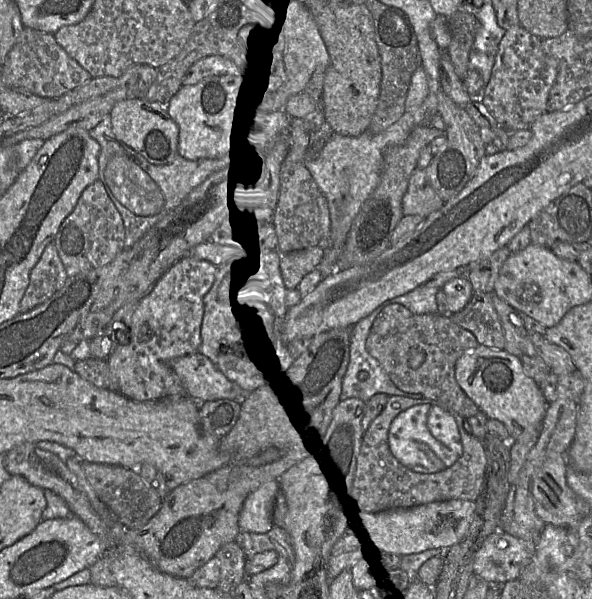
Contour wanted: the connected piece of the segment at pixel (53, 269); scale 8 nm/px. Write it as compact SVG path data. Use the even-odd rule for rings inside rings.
M50 242L42 252L39 260L32 268L29 275L29 283L20 301L20 313L25 313L49 299L64 285L68 275L62 263L54 242Z

